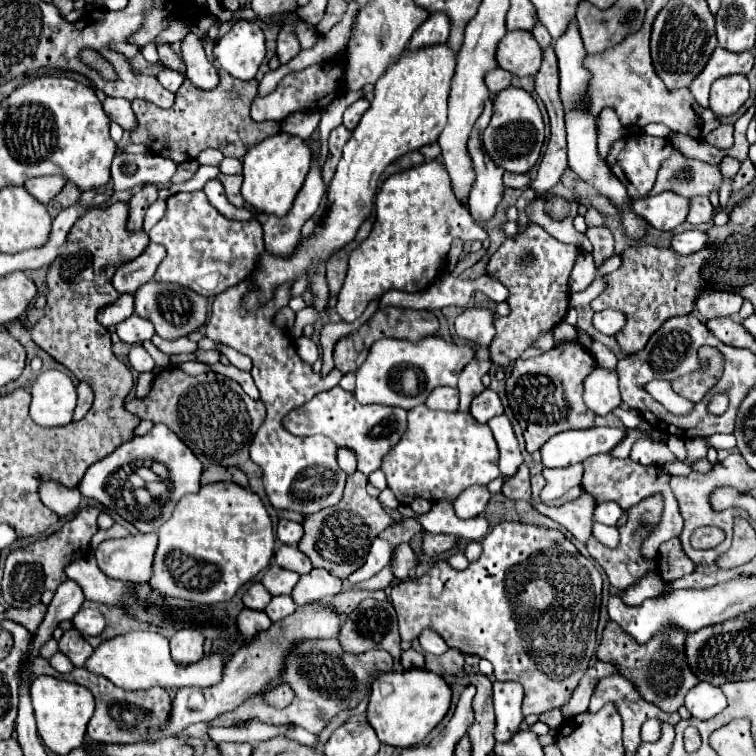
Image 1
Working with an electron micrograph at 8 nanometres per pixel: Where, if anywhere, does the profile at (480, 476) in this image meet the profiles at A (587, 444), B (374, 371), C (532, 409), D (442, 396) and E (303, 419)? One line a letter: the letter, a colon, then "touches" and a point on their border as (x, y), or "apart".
A: apart
B: touches (416, 406)
C: apart
D: touches (439, 409)
E: touches (399, 439)

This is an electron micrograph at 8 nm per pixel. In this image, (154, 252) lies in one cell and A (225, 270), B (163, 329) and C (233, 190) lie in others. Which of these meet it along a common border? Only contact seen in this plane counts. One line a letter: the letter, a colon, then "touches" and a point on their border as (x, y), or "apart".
A: touches (162, 258)
B: touches (142, 284)
C: apart

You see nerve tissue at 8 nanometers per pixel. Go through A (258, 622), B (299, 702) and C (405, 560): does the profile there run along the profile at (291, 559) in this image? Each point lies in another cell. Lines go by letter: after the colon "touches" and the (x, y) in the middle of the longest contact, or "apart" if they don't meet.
A: apart
B: apart
C: apart

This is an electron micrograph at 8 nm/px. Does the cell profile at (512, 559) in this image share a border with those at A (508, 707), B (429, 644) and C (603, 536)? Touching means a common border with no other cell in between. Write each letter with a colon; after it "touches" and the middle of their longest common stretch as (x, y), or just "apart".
A: touches (520, 685)
B: touches (436, 633)
C: apart

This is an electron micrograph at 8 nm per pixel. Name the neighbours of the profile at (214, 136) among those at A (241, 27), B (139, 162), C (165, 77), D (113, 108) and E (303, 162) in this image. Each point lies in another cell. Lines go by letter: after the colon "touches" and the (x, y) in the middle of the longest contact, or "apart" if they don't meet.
A: touches (235, 76)
B: touches (165, 156)
C: touches (181, 85)
D: touches (134, 115)
E: touches (259, 142)

